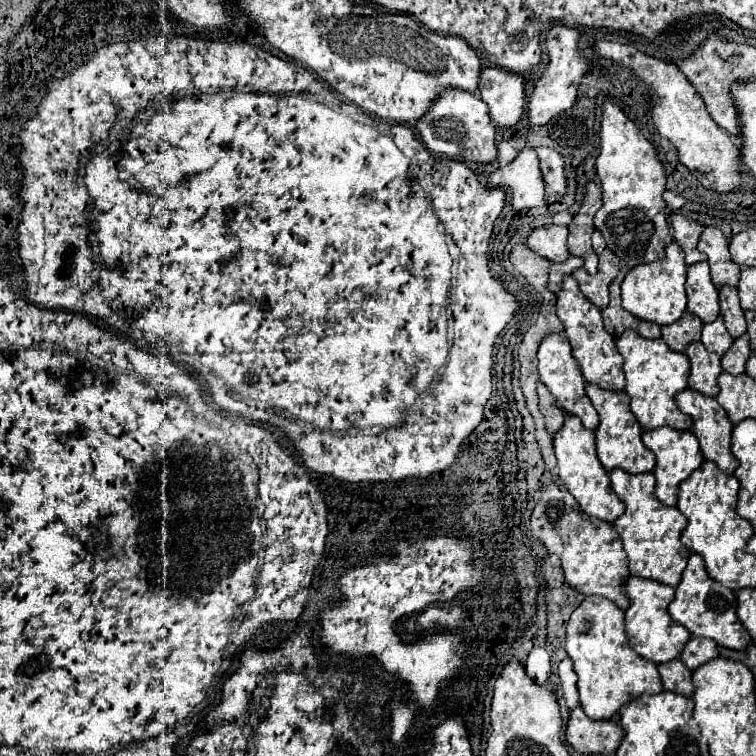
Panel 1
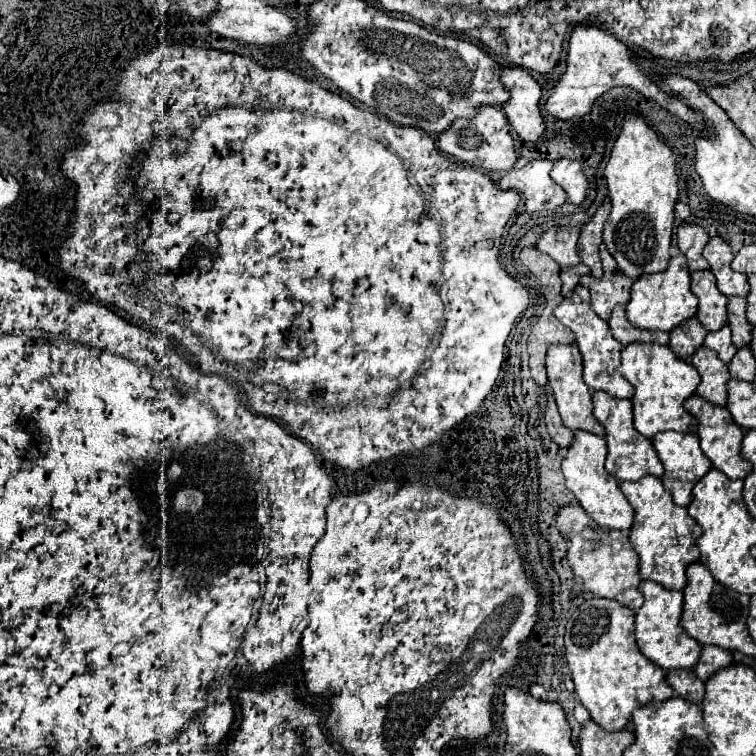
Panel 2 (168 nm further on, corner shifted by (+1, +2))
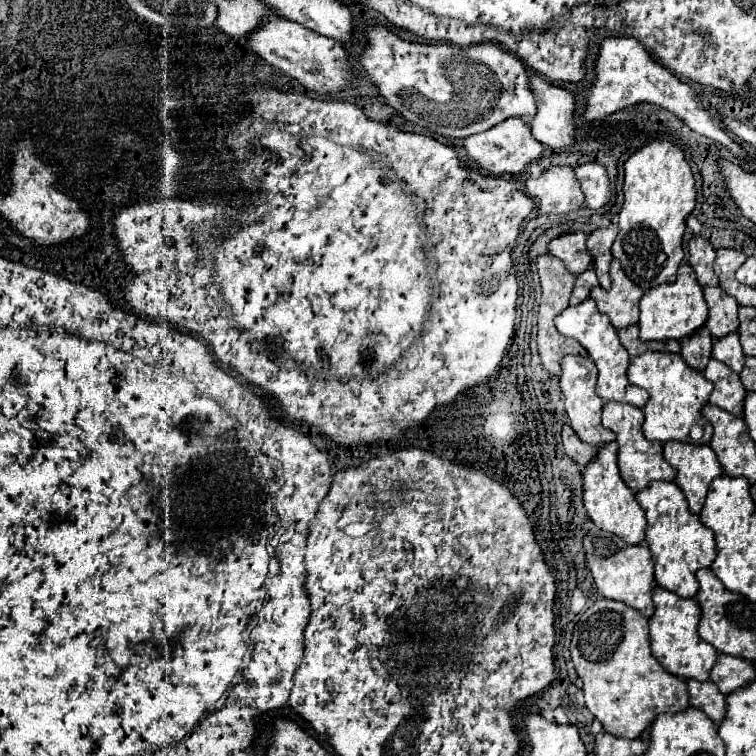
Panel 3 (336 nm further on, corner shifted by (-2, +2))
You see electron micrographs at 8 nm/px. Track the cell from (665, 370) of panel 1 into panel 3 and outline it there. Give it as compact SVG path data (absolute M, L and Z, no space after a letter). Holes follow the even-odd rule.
M644 352L642 356L636 356L630 362L628 368L628 380L640 388L644 388L650 394L648 404L644 406L644 436L648 440L658 442L690 442L690 428L694 424L704 428L704 436L700 444L708 444L712 438L712 424L702 416L702 408L708 404L710 392L714 390L714 384L704 378L702 372L690 368L680 354L660 354L660 352ZM668 356L668 360L666 360ZM662 360L666 360L666 366L662 366Z

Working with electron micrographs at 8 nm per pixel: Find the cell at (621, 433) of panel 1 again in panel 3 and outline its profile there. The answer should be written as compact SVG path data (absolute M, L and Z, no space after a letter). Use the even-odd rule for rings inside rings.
M606 402L604 404L602 426L616 434L616 442L618 442L618 448L620 448L620 452L618 452L620 474L622 474L622 480L628 484L628 488L632 492L640 492L640 490L648 488L650 482L654 482L654 480L672 482L676 478L676 470L664 460L662 444L660 442L650 442L650 440L644 438L642 422L644 422L644 414L636 406L620 404L620 402Z

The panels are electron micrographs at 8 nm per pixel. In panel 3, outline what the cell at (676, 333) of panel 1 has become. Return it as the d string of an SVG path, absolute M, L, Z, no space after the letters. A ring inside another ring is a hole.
M700 328L698 332L694 332L692 336L686 336L684 340L680 340L682 344L682 358L688 366L692 366L694 370L704 370L708 360L712 358L712 336L706 328Z

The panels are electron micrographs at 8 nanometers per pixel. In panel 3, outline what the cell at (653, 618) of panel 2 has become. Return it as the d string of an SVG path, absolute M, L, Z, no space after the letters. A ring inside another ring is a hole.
M658 586L654 590L654 606L656 612L650 618L650 644L652 644L652 652L656 656L656 660L660 664L664 664L664 668L684 680L698 680L698 682L706 682L710 680L710 670L716 664L716 656L718 650L710 644L706 644L700 636L698 636L698 622L702 616L702 610L698 606L696 598L680 598L678 594Z

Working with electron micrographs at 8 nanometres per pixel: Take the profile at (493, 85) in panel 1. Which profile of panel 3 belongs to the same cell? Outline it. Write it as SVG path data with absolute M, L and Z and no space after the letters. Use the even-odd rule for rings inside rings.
M532 76L530 84L538 112L530 122L532 136L552 150L562 150L574 144L574 108L576 100L570 90L554 86L540 76Z

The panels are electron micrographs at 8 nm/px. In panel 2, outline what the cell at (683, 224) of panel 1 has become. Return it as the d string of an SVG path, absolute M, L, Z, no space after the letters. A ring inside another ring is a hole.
M683 222L679 226L679 230L677 230L677 246L687 256L687 262L689 262L689 270L691 272L709 268L707 260L701 254L703 246L707 244L707 240L709 240L709 236L707 236L707 232L705 232L703 226L689 224L689 222Z

